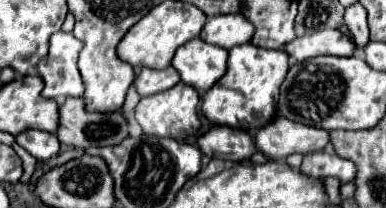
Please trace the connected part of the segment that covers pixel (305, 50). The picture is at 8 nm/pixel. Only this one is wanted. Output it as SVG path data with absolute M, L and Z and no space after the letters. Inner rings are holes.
M322 30L312 36L296 38L294 42L286 44L284 50L298 62L308 60L312 56L320 54L332 54L332 56L352 56L356 52L356 44L344 36L340 30Z

